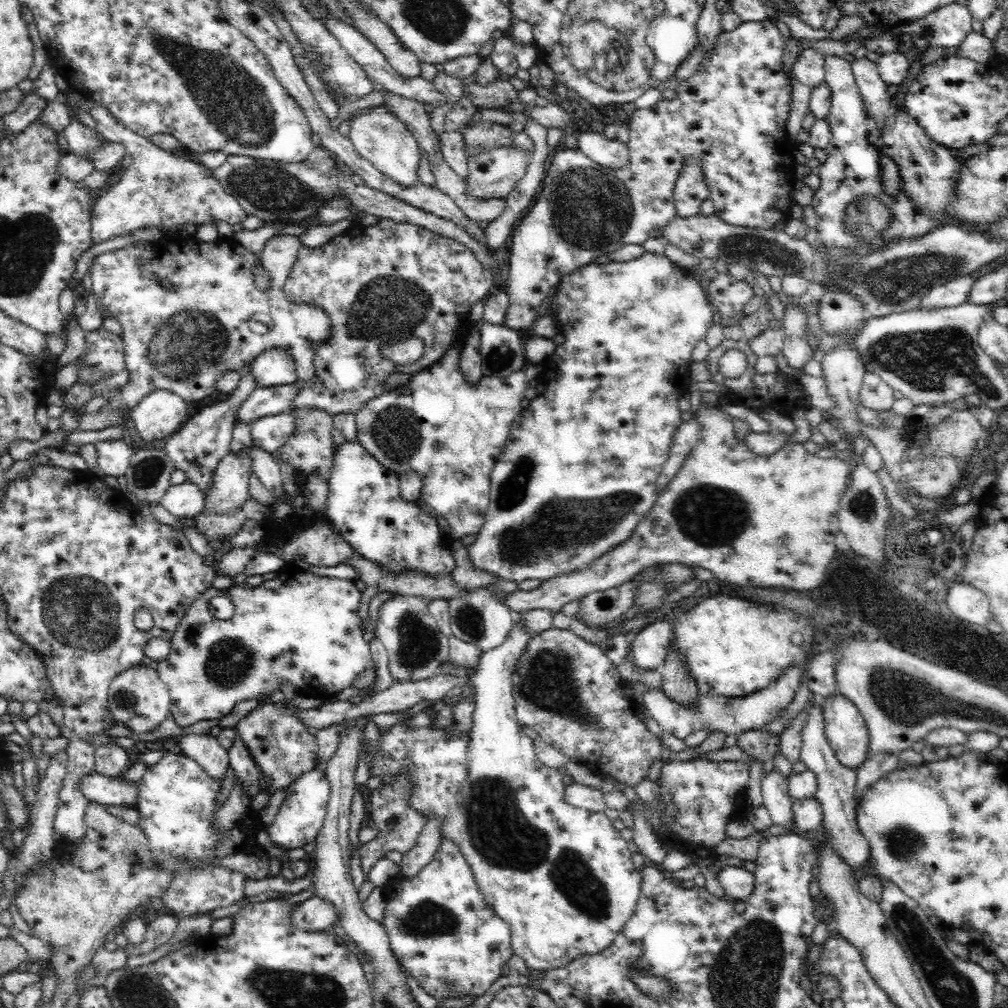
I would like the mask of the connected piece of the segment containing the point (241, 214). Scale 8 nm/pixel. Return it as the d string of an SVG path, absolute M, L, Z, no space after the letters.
M68 86L57 92L57 100L67 107L67 114L76 117L79 110L84 110L96 122L96 131L100 137L110 142L120 143L126 152L132 154L132 166L125 170L125 175L115 185L97 196L91 210L91 239L93 244L104 242L112 236L130 232L142 226L161 225L162 228L184 226L193 222L196 226L213 218L224 220L233 225L242 222L247 214L239 202L226 195L217 180L209 174L209 170L197 158L172 154L158 148L150 139L144 138L122 125L112 111L90 97Z

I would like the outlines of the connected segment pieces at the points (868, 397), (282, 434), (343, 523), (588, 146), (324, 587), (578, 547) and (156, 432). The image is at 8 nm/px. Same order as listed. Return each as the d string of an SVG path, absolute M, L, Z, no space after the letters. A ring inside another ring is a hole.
M865 372L859 393L862 408L873 411L890 411L895 400L892 388L888 387L879 376Z
M290 411L252 420L250 422L250 436L253 440L253 446L272 454L290 436L294 426L296 425L294 425Z
M344 440L336 446L329 473L325 477L328 494L325 514L333 528L358 551L382 565L384 571L420 569L424 573L451 574L454 561L448 542L440 540L438 518L417 502L404 502L399 493L399 477L384 470L358 441Z
M586 129L576 134L579 150L596 164L604 168L618 170L630 164L627 144L617 140L606 140L600 133Z
M292 563L286 564L284 570L281 570L274 578L270 580L264 580L258 586L249 586L248 583L233 584L229 589L216 589L210 587L208 590L201 592L198 598L195 598L190 603L190 608L182 615L181 621L178 621L175 631L171 636L171 650L168 658L162 659L155 665L155 670L160 675L160 678L169 690L170 704L169 715L173 717L178 726L186 727L200 720L218 720L228 716L236 704L249 701L260 701L264 698L268 698L272 692L280 689L280 686L284 682L292 684L296 690L301 694L314 696L314 698L331 699L334 698L342 690L346 688L354 687L354 682L358 680L358 677L367 670L375 671L374 659L369 647L369 643L366 643L362 639L362 633L359 629L359 604L361 601L361 591L356 587L355 582L342 578L330 578L322 575L317 575L309 572L307 566ZM216 595L227 596L232 604L235 606L235 611L232 618L228 620L216 619L208 611L208 600Z
M645 252L640 258L628 262L611 261L608 263L586 263L562 275L551 289L547 315L556 321L557 328L564 341L555 346L555 351L541 365L540 388L537 398L527 401L524 409L511 423L510 436L498 462L489 474L489 505L486 521L474 542L467 546L467 557L472 568L478 568L502 576L503 580L520 582L526 578L540 581L554 575L575 571L587 567L598 555L604 554L610 547L616 546L638 526L646 511L654 504L658 490L658 476L664 462L668 459L668 450L672 444L672 434L683 424L678 398L690 393L692 384L689 374L691 352L696 342L705 338L712 326L712 315L716 314L703 289L692 277L690 270L675 265L666 257Z
M155 391L131 413L132 426L142 444L164 440L186 422L186 402L168 391Z

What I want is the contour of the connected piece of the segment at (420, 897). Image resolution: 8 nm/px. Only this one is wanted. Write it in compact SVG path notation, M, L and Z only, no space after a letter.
M441 838L432 861L422 867L414 879L404 880L397 876L384 888L384 892L386 909L381 924L386 930L393 954L432 997L439 1001L466 995L480 997L497 976L502 975L500 966L513 955L510 931L506 922L502 922L486 907L478 886L474 883L470 867L451 840Z

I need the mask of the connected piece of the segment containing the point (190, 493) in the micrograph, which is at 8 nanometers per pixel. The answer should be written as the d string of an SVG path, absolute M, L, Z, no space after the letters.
M194 482L170 485L165 495L159 500L170 514L178 520L191 522L203 510L204 493Z

